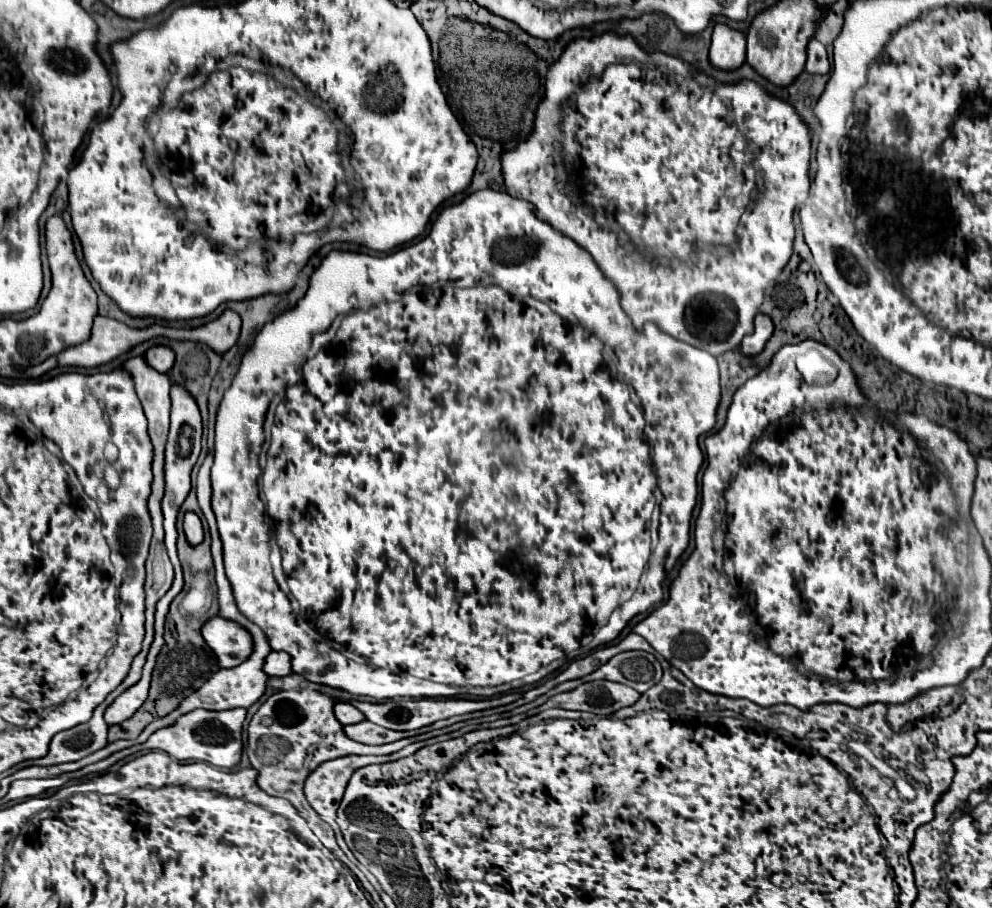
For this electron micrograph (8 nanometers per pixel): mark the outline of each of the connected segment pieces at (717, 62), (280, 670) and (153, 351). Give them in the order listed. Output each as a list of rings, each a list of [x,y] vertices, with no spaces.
[[[717,24],[709,48],[709,62],[717,70],[737,70],[745,62],[745,34]]]
[[[269,652],[269,656],[265,658],[263,670],[265,670],[267,676],[287,676],[287,674],[291,674],[289,656],[285,656],[285,652]]]
[[[153,346],[145,352],[145,362],[157,370],[157,372],[169,372],[169,368],[173,366],[173,352],[169,352],[169,348],[165,346]]]

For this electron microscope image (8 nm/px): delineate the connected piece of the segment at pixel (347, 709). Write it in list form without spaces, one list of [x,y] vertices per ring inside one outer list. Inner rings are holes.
[[[337,702],[337,704],[333,706],[333,712],[335,712],[335,718],[337,718],[343,726],[347,726],[347,724],[357,724],[357,722],[365,720],[365,716],[363,716],[353,704]]]

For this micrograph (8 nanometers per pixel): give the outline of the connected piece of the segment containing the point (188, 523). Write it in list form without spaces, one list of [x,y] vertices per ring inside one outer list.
[[[195,512],[185,514],[183,530],[185,530],[185,536],[187,536],[189,544],[195,546],[195,544],[203,542],[203,526],[201,526],[201,520],[199,520],[199,516]]]

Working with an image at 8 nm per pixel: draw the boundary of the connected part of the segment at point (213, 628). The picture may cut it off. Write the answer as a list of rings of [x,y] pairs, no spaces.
[[[219,616],[207,620],[201,628],[201,634],[207,646],[217,656],[219,668],[239,666],[245,658],[249,658],[249,652],[253,650],[249,632],[239,624],[231,620],[223,620]]]

